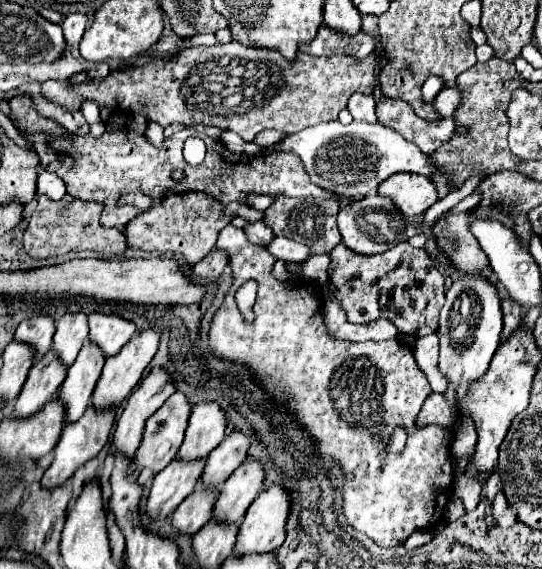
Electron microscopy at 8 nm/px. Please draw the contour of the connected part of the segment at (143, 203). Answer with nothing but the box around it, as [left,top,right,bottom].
[120,193,152,211]

